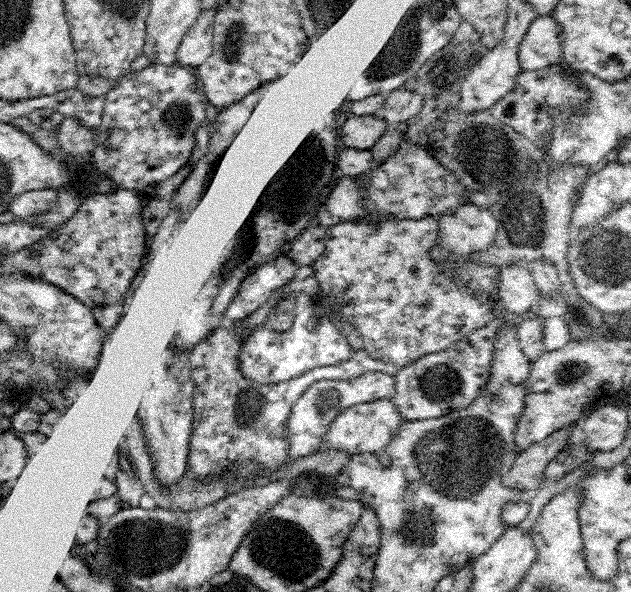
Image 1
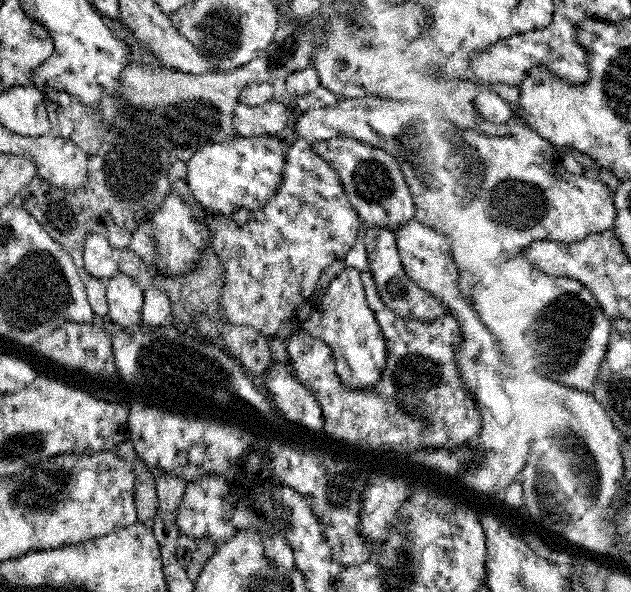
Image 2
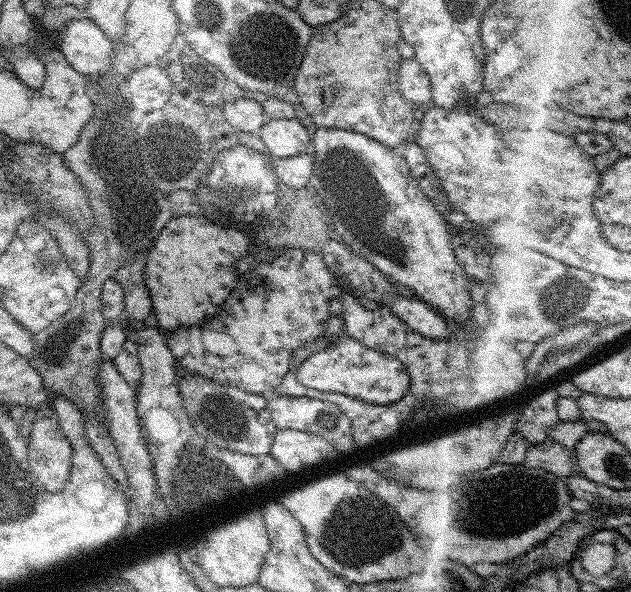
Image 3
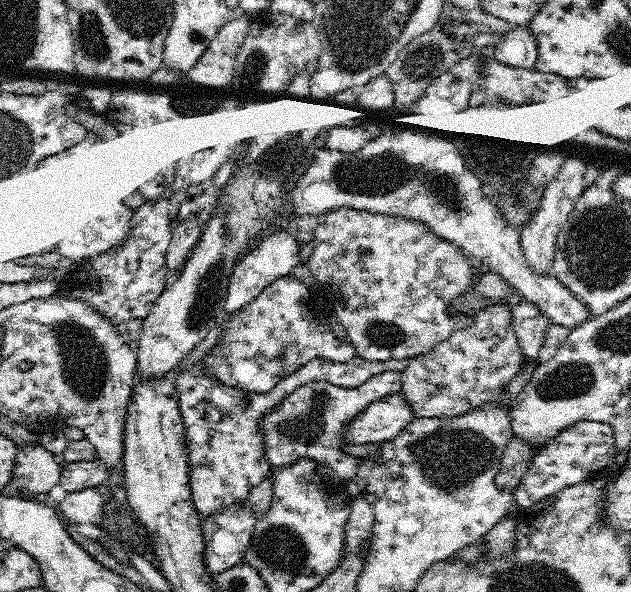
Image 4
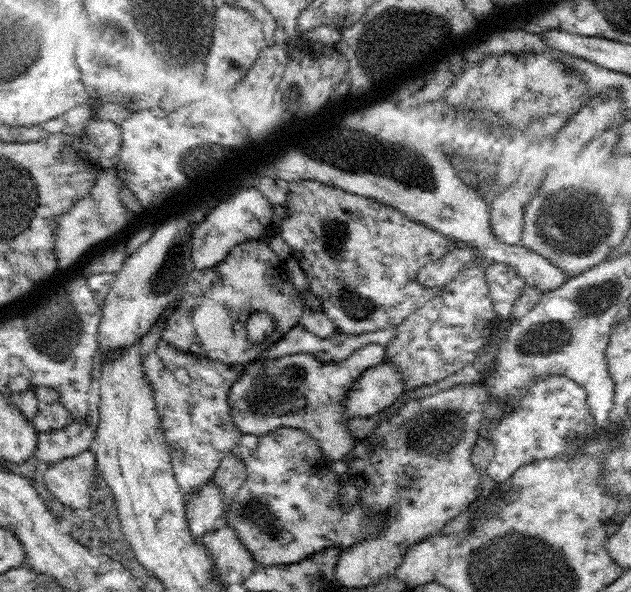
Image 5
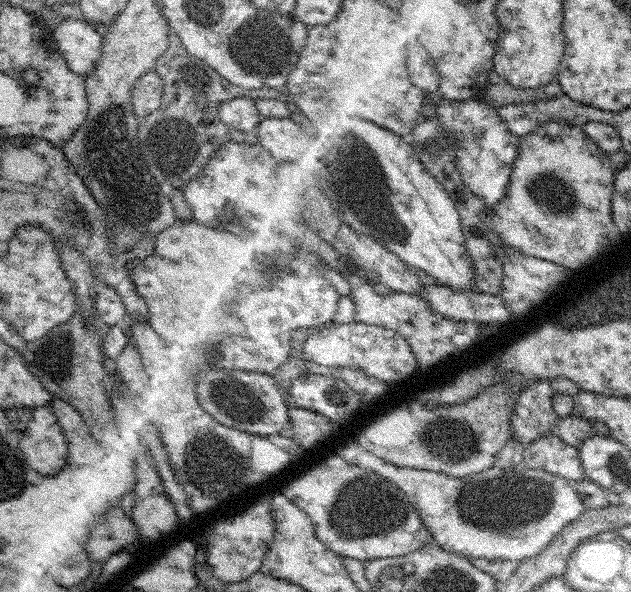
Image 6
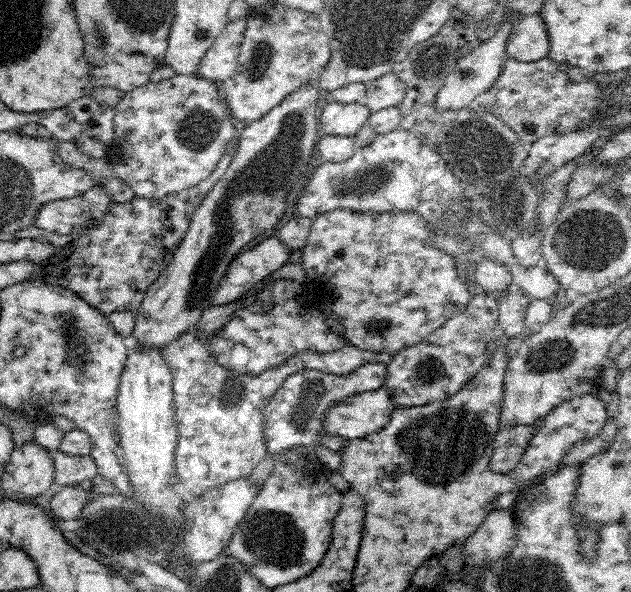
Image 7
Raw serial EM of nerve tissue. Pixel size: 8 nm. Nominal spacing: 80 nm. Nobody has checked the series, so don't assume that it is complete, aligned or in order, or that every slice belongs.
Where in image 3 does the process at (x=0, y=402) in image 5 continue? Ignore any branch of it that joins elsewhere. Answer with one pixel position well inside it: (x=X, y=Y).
(x=602, y=460)

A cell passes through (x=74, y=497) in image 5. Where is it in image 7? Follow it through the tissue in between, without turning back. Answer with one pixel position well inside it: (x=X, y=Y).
(x=65, y=504)

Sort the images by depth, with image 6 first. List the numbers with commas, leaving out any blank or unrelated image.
6, 3, 2, 1, 7, 4, 5

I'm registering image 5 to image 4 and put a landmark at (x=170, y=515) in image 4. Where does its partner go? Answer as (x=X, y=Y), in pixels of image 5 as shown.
(x=147, y=486)

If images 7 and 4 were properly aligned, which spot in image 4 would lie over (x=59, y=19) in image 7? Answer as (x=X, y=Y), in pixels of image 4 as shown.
(x=52, y=21)

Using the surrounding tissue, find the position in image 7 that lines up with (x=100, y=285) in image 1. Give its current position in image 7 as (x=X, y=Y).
(x=118, y=298)

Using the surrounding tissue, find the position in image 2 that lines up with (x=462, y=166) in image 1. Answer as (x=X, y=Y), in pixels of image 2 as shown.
(x=150, y=186)

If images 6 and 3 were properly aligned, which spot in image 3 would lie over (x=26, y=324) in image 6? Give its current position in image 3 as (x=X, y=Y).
(x=26, y=322)

